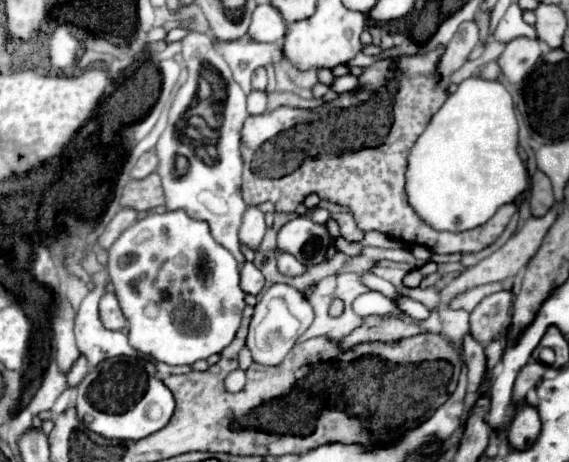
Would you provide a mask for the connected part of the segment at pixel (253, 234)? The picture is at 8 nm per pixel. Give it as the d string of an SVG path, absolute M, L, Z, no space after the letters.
M248 206L240 226L240 242L256 250L264 238L264 232L266 232L264 214L260 212L258 206Z

